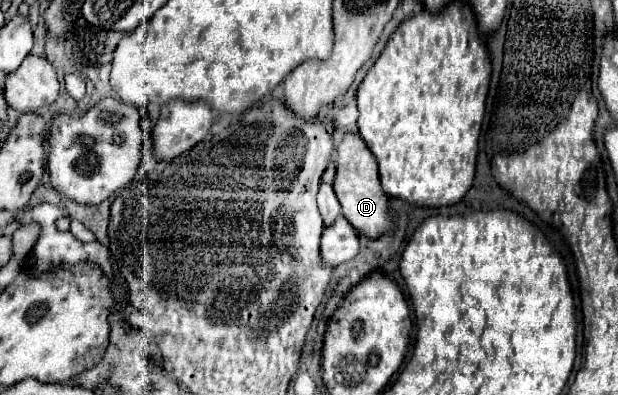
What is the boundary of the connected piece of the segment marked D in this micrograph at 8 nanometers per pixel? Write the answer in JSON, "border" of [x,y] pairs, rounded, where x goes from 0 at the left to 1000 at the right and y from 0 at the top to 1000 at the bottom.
{"border":[[[555,339],[552,359],[542,375],[542,456],[539,481],[552,516],[552,542],[565,557],[565,567],[594,603],[613,603],[636,572],[636,552],[629,542],[629,501],[617,481],[610,405],[600,380],[578,339]]]}

